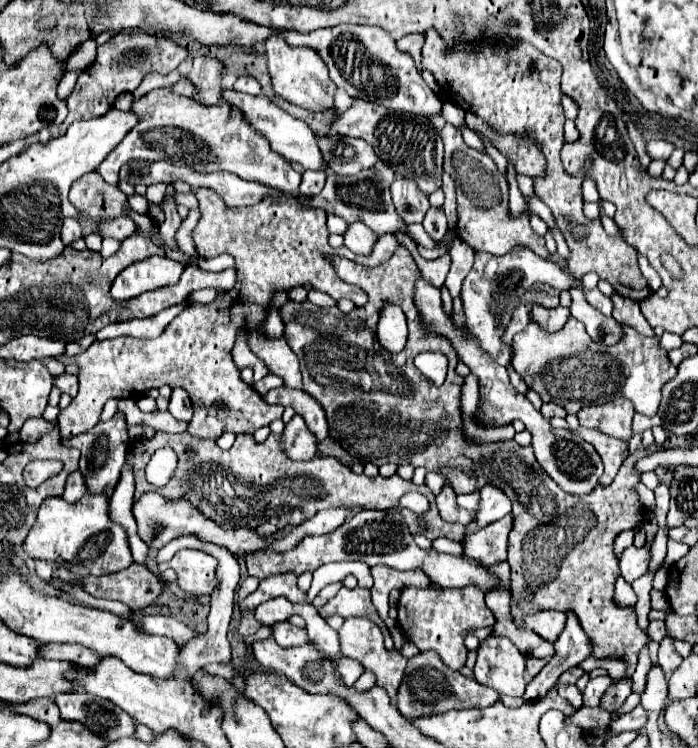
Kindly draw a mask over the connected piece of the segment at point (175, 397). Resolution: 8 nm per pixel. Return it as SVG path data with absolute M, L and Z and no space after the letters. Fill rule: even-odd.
M182 388L172 390L172 398L170 398L168 412L170 412L176 420L184 420L184 422L188 422L188 420L192 418L192 404L190 404L188 394L186 394Z

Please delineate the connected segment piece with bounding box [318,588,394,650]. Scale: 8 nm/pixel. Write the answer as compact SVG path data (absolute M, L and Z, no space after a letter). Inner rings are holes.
M342 588L342 592L338 592L328 604L324 604L322 608L318 608L318 614L322 618L328 618L332 614L340 614L342 618L350 618L350 616L356 616L356 618L366 618L374 624L378 624L382 628L382 634L384 634L384 642L386 642L386 648L394 648L392 644L392 638L388 634L388 628L384 626L384 622L380 620L376 608L372 606L372 600L370 600L370 590L364 590L364 588L354 588L354 590L348 590L348 588Z

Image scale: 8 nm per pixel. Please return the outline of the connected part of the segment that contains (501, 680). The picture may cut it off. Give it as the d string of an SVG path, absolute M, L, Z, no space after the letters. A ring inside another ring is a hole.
M490 636L478 648L478 660L474 666L474 676L478 684L490 686L500 694L522 698L526 690L524 680L526 658L510 640Z

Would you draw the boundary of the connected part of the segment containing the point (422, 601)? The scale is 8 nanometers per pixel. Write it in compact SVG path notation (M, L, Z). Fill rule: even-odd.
M430 584L426 588L408 586L402 590L398 602L398 624L406 636L406 640L414 642L420 650L434 648L440 658L448 664L448 668L458 670L466 662L464 648L464 632L468 628L494 628L494 614L486 608L482 600L482 590L478 586L466 588L438 588Z

